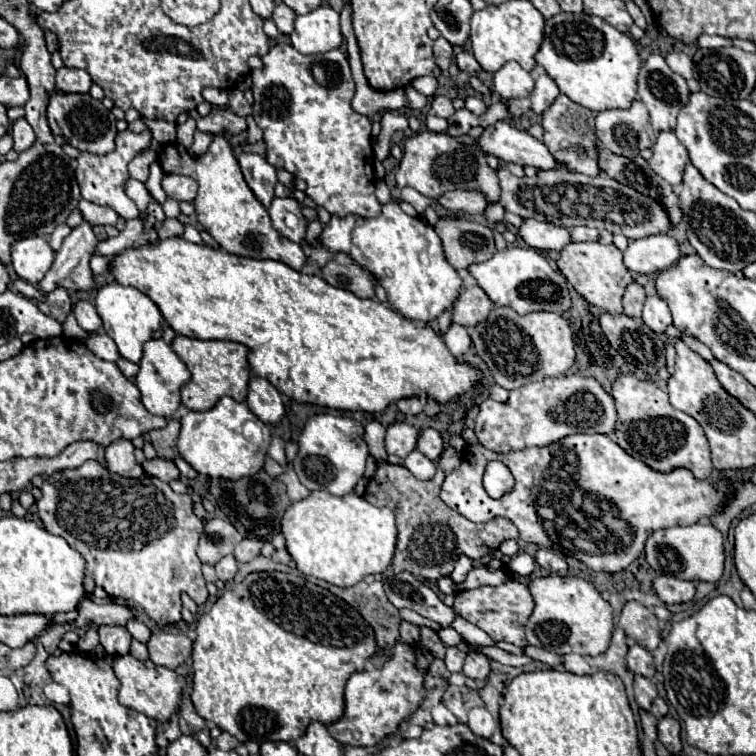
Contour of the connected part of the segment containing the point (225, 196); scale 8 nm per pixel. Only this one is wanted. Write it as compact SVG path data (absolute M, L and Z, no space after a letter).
M222 134L214 136L208 150L202 156L192 156L182 144L170 142L162 146L158 162L166 174L188 174L198 182L198 194L194 198L196 218L206 232L214 236L214 240L230 254L246 256L246 258L270 258L288 264L294 270L302 270L306 264L306 256L302 248L288 238L280 236L270 222L266 208L256 200L248 184L244 182L238 160L234 158L232 146L228 138Z

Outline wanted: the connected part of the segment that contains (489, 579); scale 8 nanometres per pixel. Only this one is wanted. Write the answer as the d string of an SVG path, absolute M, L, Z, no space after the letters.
M474 566L468 572L466 580L456 586L456 590L472 590L472 588L478 588L478 586L498 586L498 584L502 584L506 580L508 580L508 574L504 570L488 572L486 566Z

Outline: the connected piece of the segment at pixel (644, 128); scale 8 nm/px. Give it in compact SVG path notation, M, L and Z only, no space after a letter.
M634 100L626 110L604 110L596 114L596 136L614 154L634 158L644 148L652 148L656 132L650 126L650 116L640 100Z

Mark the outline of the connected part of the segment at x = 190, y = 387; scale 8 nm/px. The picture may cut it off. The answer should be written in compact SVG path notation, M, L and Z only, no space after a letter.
M176 336L170 346L192 374L190 382L186 382L180 390L182 404L188 410L210 410L222 396L230 396L236 402L246 400L250 378L246 346L228 340L196 340L188 336Z

